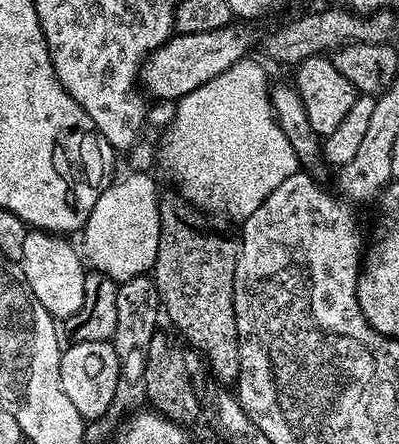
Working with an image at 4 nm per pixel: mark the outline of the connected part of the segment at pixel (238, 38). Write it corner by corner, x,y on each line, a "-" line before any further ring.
231,24
216,32
200,32
199,34
175,33
164,46
156,48
149,58
142,63
140,86
151,99
163,98
169,104
177,103
179,98
188,96
188,92
196,92
208,80
220,76
220,72
228,72
232,64
243,61
250,49
255,49
254,30
250,24

